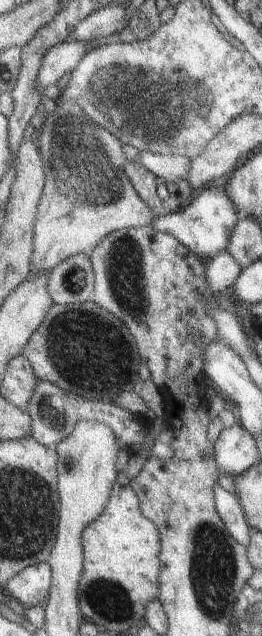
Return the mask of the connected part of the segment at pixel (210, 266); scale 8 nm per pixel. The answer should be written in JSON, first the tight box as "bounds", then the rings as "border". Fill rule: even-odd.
{"bounds":[205,251,243,293],"border":[[[221,251],[218,255],[206,261],[205,283],[209,285],[211,293],[221,293],[235,283],[235,279],[239,277],[239,273],[243,271],[243,267],[231,259],[231,255],[227,255],[227,251]]]}

